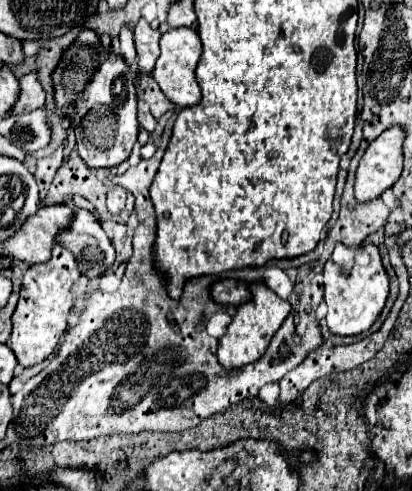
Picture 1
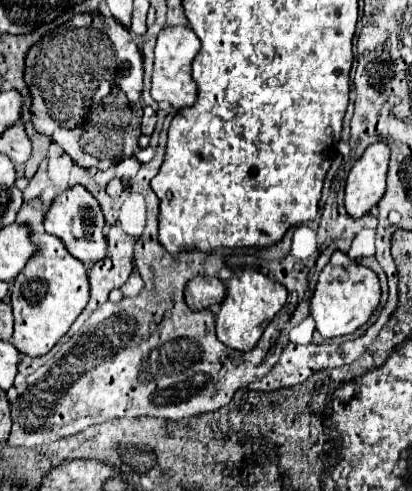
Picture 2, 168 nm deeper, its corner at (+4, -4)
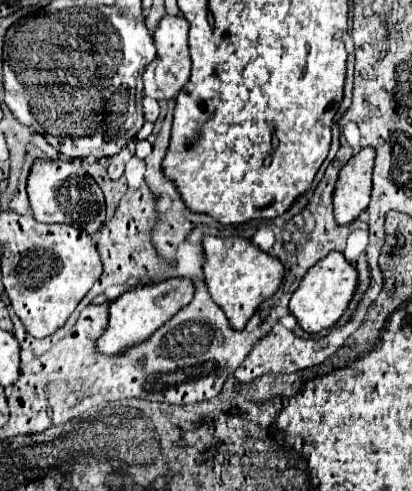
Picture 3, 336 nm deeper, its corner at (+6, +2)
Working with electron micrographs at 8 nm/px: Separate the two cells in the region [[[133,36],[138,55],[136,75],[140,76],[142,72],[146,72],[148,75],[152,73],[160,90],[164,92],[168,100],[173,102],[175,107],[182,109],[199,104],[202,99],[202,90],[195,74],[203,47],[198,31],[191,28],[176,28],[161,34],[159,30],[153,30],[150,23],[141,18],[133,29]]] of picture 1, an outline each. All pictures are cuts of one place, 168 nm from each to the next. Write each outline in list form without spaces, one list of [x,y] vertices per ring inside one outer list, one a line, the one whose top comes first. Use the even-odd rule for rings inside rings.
[[[141,18],[133,29],[133,36],[138,55],[138,70],[136,75],[140,76],[142,72],[150,75],[153,73],[155,62],[160,55],[159,41],[162,34],[159,30],[153,30],[150,23]]]
[[[191,28],[169,29],[160,37],[159,47],[160,55],[155,62],[152,74],[160,90],[164,92],[168,100],[173,102],[175,107],[180,109],[199,104],[202,99],[202,90],[195,74],[203,47],[198,31]]]

